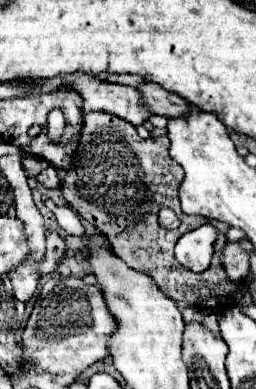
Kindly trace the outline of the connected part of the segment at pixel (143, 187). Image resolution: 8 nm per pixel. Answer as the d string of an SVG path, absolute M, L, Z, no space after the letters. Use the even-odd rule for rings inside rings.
M94 111L94 113L84 113L84 127L82 127L82 133L80 133L80 139L78 139L78 147L76 147L76 151L74 151L74 155L72 155L72 165L70 165L70 169L66 171L66 177L60 181L60 191L62 191L62 195L64 195L64 199L70 203L70 207L74 209L74 211L78 211L86 221L90 221L102 235L106 235L108 237L108 241L110 241L110 245L112 245L112 251L126 263L126 265L130 265L134 271L140 271L140 273L144 273L144 275L150 275L152 279L154 279L154 283L160 287L160 291L164 291L170 299L174 299L176 303L180 303L180 305L192 305L192 307L196 307L196 309L212 309L212 297L214 295L220 295L220 293L234 293L234 291L238 291L238 287L240 287L240 283L230 283L230 279L228 279L228 275L226 275L226 271L224 271L224 267L222 267L222 253L214 253L214 261L212 261L212 265L210 265L210 269L208 271L204 271L204 273L192 273L190 269L186 269L186 267L182 267L182 265L178 265L178 261L176 261L176 257L174 257L174 245L176 245L176 241L184 235L184 233L188 233L188 231L192 231L192 229L196 229L196 227L200 227L200 225L204 225L204 223L210 223L210 225L214 225L218 231L220 231L220 239L216 241L216 245L226 245L228 243L228 239L226 239L226 231L230 229L230 225L226 225L226 223L218 223L218 221L208 221L206 217L194 217L194 215L182 215L182 209L180 209L180 203L178 203L178 187L180 187L180 183L182 183L182 179L184 179L184 171L182 171L182 167L168 155L168 147L170 147L170 141L168 141L168 137L166 135L162 135L162 137L156 137L156 139L140 139L140 135L136 133L136 127L134 125L130 125L130 123L126 123L124 119L118 119L118 117L114 117L114 115L106 115L106 113L102 113L102 111ZM162 207L172 207L174 211L176 211L176 215L180 217L180 221L182 221L182 225L180 225L180 229L174 229L174 231L166 231L166 229L162 229L160 225L158 225L158 211L162 209Z

